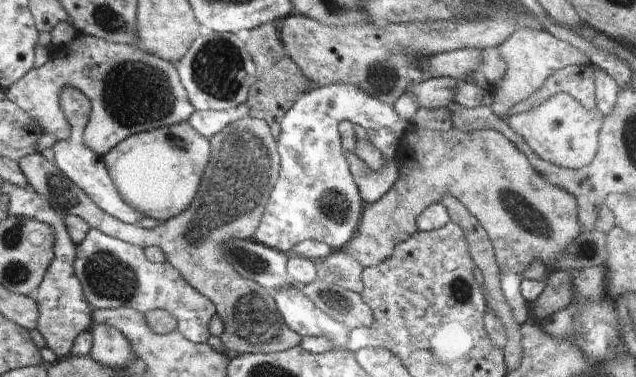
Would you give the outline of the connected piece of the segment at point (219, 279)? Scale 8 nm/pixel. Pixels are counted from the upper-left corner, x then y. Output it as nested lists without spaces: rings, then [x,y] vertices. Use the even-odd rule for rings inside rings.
[[[249,116],[228,123],[209,138],[210,158],[190,206],[149,230],[139,224],[122,222],[96,206],[55,162],[48,162],[42,153],[23,156],[18,163],[28,186],[62,214],[76,215],[91,229],[144,249],[160,248],[166,261],[180,272],[180,276],[216,306],[217,315],[224,324],[221,340],[226,351],[272,353],[298,346],[302,336],[286,326],[273,295],[257,282],[240,276],[226,260],[222,248],[230,238],[253,238],[279,175],[276,141],[268,123],[260,118]]]

